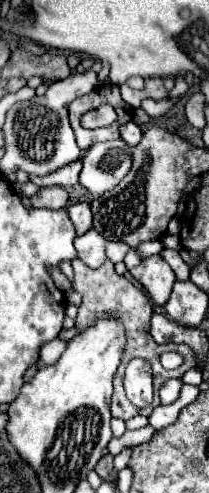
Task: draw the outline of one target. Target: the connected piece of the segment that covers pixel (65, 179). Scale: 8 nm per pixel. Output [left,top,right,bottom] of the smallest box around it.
[30,160,82,188]

